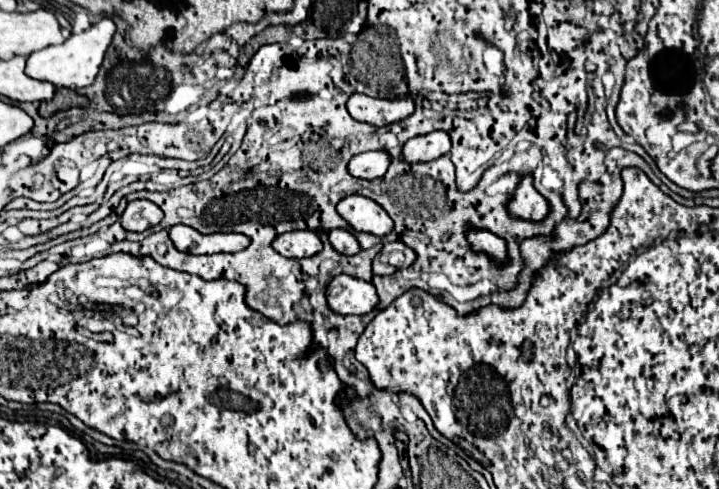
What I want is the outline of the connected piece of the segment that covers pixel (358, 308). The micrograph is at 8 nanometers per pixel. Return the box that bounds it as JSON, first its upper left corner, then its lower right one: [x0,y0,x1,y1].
[327,274,377,314]

